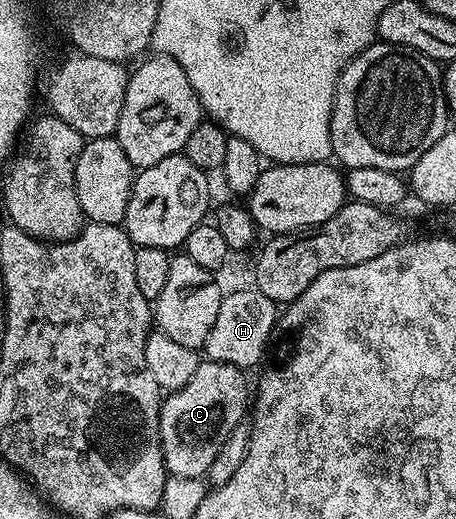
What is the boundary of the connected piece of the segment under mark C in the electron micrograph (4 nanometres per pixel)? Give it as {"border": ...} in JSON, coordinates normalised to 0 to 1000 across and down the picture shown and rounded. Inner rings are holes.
{"border":[[[443,696],[412,742],[357,767],[346,838],[355,844],[355,879],[375,917],[421,923],[450,917],[465,888],[474,888],[474,873],[482,873],[482,857],[542,805],[553,753],[539,748],[531,723],[537,721],[529,707]]]}

